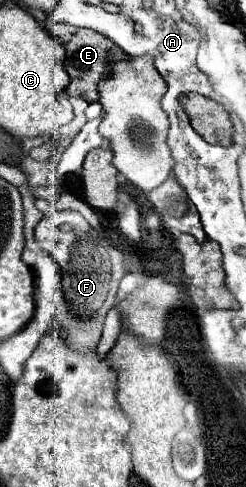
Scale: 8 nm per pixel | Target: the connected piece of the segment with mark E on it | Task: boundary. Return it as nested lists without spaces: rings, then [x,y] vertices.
[[[47,21],[47,29],[65,45],[67,49],[67,57],[65,57],[65,71],[71,77],[71,83],[67,87],[67,93],[73,97],[81,97],[87,103],[93,103],[99,99],[97,95],[97,83],[101,81],[103,73],[107,71],[111,61],[119,61],[125,59],[127,53],[123,53],[113,41],[109,41],[107,37],[103,37],[101,33],[93,31],[93,29],[81,29],[81,27],[71,27],[71,25],[63,25],[57,21]]]

